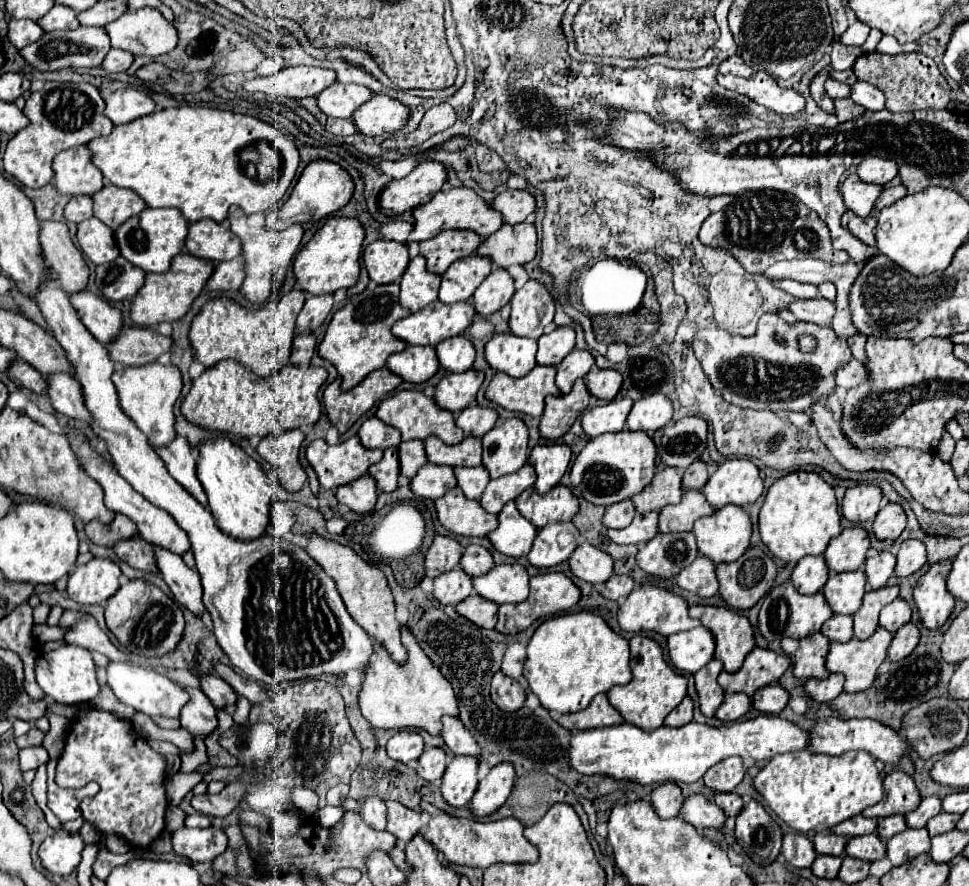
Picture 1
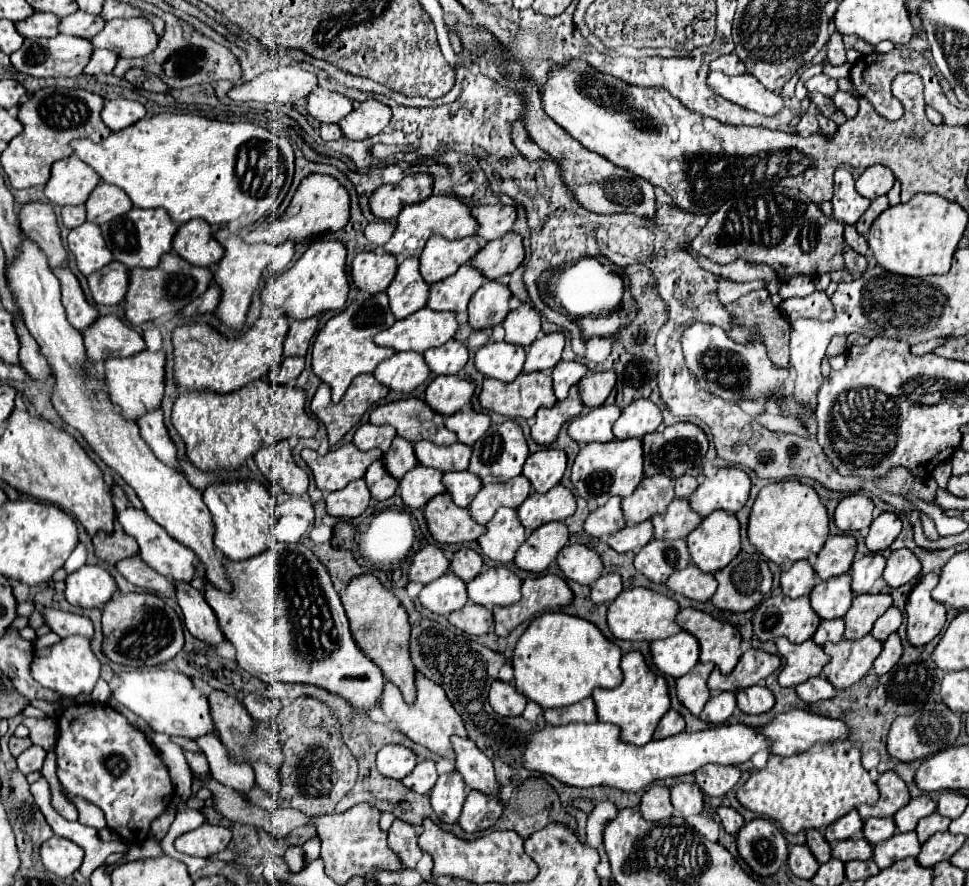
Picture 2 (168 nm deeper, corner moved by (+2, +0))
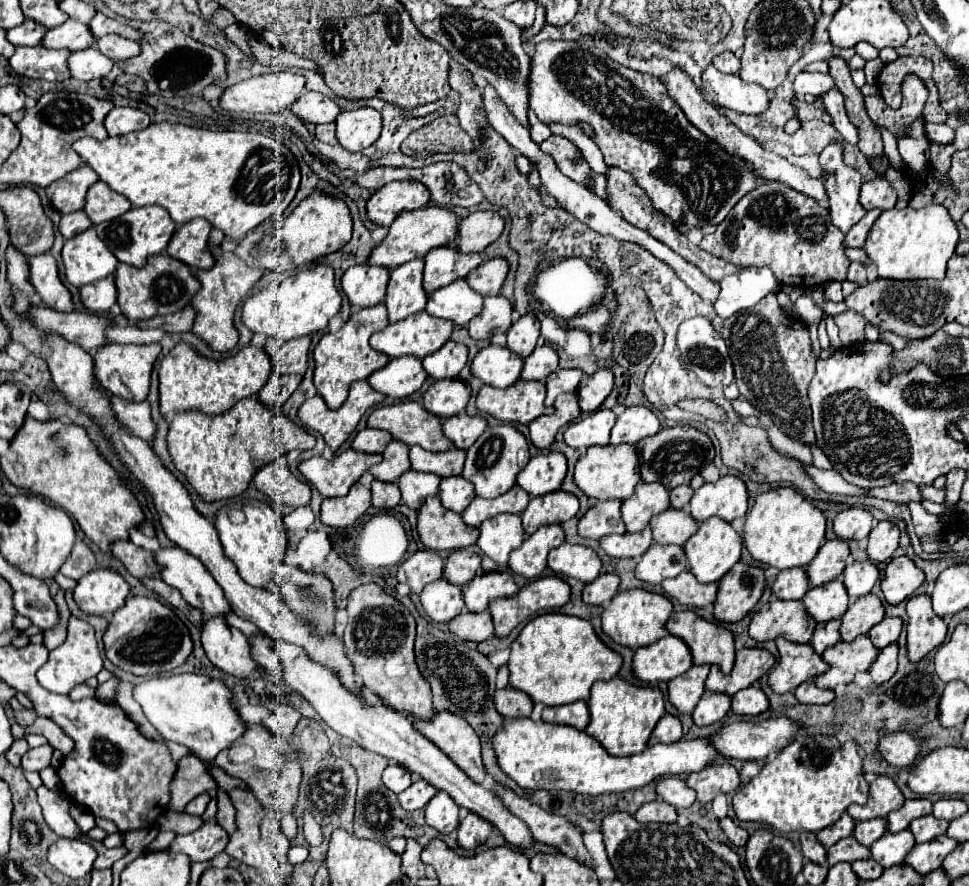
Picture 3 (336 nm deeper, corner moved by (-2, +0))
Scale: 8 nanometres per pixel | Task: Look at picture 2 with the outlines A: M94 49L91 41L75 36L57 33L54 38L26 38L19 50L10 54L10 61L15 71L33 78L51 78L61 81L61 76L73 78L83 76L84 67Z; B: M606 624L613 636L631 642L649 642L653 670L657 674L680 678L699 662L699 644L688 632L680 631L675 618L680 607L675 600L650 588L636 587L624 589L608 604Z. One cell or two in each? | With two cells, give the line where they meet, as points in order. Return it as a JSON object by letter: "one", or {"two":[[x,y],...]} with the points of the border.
{"A":"one","B":{"two":[[679,631],[668,637],[654,639],[649,642]]}}

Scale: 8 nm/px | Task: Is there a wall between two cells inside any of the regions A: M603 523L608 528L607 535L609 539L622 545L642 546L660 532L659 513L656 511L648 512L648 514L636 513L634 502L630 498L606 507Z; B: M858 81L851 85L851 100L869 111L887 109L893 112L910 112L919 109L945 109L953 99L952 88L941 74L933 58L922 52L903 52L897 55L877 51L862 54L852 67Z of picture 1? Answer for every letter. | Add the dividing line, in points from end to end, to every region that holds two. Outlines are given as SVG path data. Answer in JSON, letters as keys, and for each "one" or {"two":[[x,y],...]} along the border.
{"A":{"two":[[636,513],[625,527],[608,529]]},"B":{"two":[[858,80],[868,81],[876,85],[883,92],[885,108]]}}

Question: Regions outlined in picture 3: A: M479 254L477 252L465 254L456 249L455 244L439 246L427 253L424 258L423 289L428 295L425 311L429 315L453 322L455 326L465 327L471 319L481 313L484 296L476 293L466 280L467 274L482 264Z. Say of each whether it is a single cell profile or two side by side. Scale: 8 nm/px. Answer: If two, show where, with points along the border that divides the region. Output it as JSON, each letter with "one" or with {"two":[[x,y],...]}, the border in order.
{"A":{"two":[[465,277],[458,277],[438,287],[428,295]]}}

